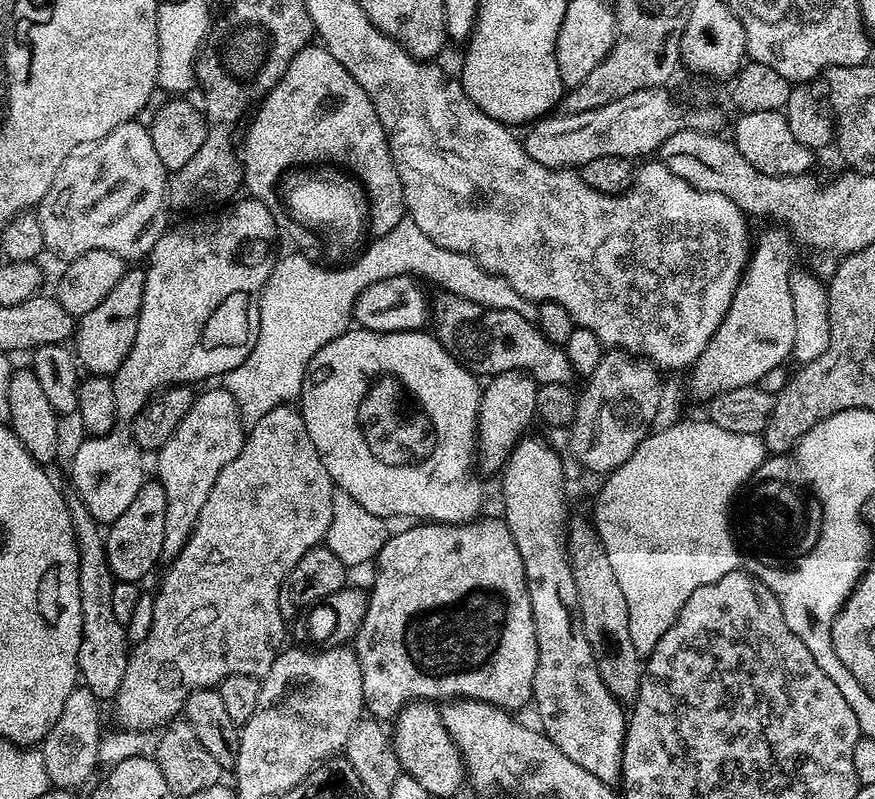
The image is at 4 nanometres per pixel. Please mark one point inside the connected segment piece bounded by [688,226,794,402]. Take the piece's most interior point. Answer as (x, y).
(757, 334)

